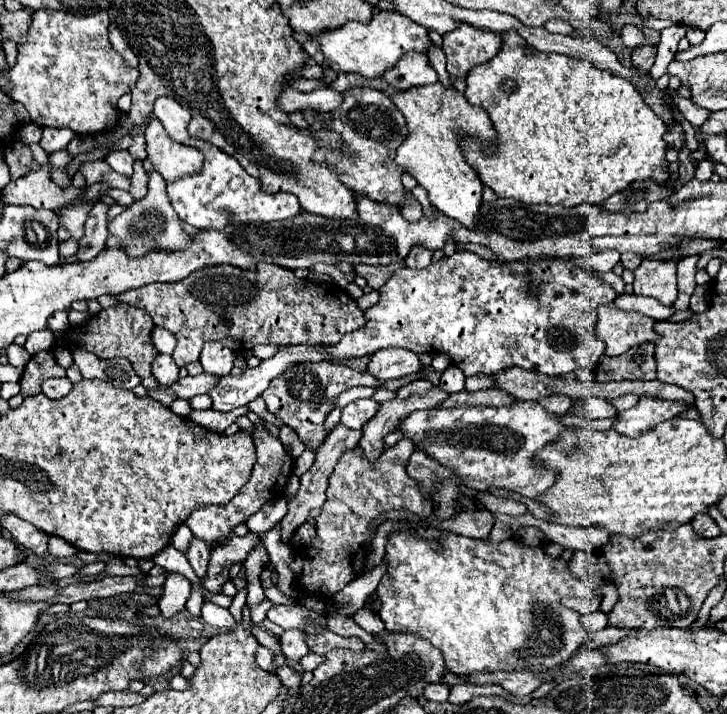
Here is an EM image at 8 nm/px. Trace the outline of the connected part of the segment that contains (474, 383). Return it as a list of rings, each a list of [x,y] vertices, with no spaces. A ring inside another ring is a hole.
[[[486,375],[466,377],[466,391],[478,391],[478,389],[490,389],[490,387],[494,387],[494,381]]]

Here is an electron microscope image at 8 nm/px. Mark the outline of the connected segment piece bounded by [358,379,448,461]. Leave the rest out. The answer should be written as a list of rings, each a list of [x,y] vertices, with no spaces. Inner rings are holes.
[[[418,379],[418,381],[412,381],[412,383],[404,385],[404,387],[400,387],[400,389],[396,391],[394,399],[380,403],[376,415],[374,415],[374,417],[364,425],[364,429],[362,429],[362,439],[360,439],[358,445],[364,449],[366,459],[370,459],[370,461],[378,459],[378,455],[380,455],[382,449],[384,449],[382,437],[384,437],[386,433],[394,431],[404,417],[408,417],[408,415],[410,415],[412,411],[416,411],[416,409],[434,409],[434,407],[438,407],[446,397],[448,397],[448,393],[444,393],[440,387],[432,385],[432,383],[426,381],[426,379]]]

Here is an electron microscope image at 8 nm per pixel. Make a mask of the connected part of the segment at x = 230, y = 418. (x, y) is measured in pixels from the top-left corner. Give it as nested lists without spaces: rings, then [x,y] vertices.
[[[248,405],[236,407],[236,409],[228,411],[228,413],[220,413],[220,411],[214,411],[214,409],[202,409],[202,411],[192,409],[190,415],[188,415],[188,419],[192,419],[194,423],[198,423],[198,425],[210,429],[210,431],[224,433],[224,429],[226,429],[228,425],[232,425],[240,415],[248,415],[248,411],[250,411]]]

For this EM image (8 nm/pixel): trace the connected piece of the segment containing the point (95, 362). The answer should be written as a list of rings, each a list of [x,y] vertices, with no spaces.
[[[72,347],[72,357],[84,379],[102,379],[122,389],[134,389],[140,383],[140,377],[134,373],[128,359],[98,359],[92,351],[84,351],[82,347]]]

